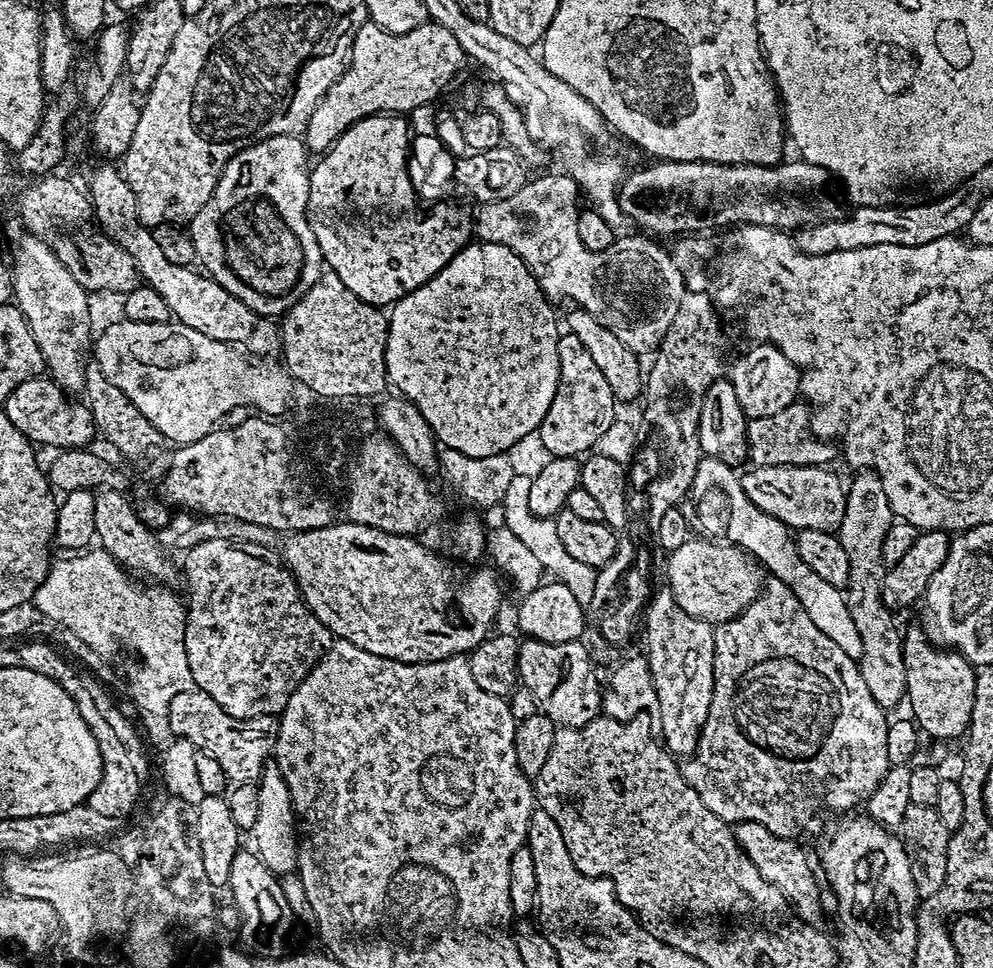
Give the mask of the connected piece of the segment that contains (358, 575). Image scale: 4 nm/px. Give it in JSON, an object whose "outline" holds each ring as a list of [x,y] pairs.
{"outline":[[[341,521],[291,533],[280,546],[281,559],[295,578],[304,604],[332,632],[333,637],[404,664],[425,664],[426,661],[465,655],[488,638],[506,595],[505,585],[500,585],[501,577],[496,568],[487,566],[472,573],[464,586],[455,568],[418,542],[417,537],[394,535],[376,527]]]}

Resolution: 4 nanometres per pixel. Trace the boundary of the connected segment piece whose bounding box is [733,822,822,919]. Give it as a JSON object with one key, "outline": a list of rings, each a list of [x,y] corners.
{"outline":[[[744,822],[735,825],[733,832],[740,848],[747,854],[762,878],[766,878],[772,885],[782,890],[787,897],[789,904],[796,911],[796,915],[801,919],[816,918],[822,912],[818,884],[808,862],[808,858],[803,848],[796,844],[795,839],[784,839],[767,830],[766,826],[761,826],[756,822]]]}

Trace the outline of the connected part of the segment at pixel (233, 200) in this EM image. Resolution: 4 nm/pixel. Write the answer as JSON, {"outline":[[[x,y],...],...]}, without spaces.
{"outline":[[[267,136],[265,140],[260,140],[257,144],[243,148],[238,154],[234,154],[234,158],[230,158],[230,162],[226,162],[226,166],[220,172],[218,182],[214,186],[214,194],[210,198],[210,202],[206,202],[206,206],[202,206],[202,210],[198,210],[198,214],[190,221],[196,260],[199,263],[204,263],[202,265],[203,271],[220,283],[223,288],[230,290],[230,294],[234,294],[234,298],[238,298],[249,310],[265,318],[283,317],[288,309],[296,305],[302,294],[306,294],[306,290],[310,290],[310,286],[314,286],[314,282],[318,282],[321,272],[325,271],[326,268],[324,255],[314,238],[314,230],[308,221],[309,171],[310,153],[300,136]]]}

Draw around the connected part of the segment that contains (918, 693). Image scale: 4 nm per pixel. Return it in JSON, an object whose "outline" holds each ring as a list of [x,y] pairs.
{"outline":[[[912,628],[909,632],[907,629],[902,636],[908,683],[906,704],[912,707],[911,719],[916,721],[925,737],[932,736],[928,738],[936,742],[952,742],[955,736],[963,737],[967,733],[972,720],[977,669],[959,652],[937,646],[929,633],[925,632],[920,628]]]}

